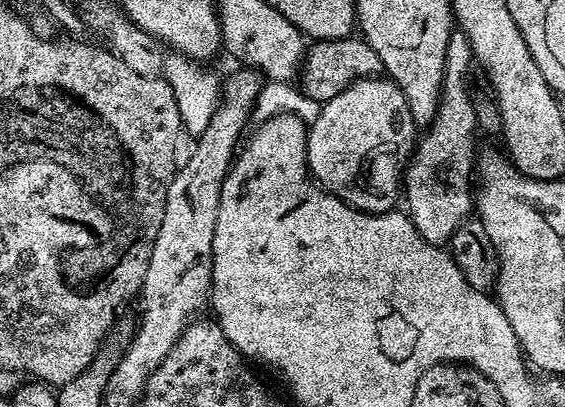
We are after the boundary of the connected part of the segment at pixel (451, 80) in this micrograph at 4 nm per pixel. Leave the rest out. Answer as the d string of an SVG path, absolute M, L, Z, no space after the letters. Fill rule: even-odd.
M454 30L447 45L439 109L422 134L426 135L416 140L415 150L403 172L403 199L409 202L407 214L427 243L448 244L455 229L470 218L475 207L475 191L471 183L469 187L469 178L475 175L473 150L477 147L479 128L475 99L469 96L469 87L465 84L469 66L474 63L468 37L461 30Z

